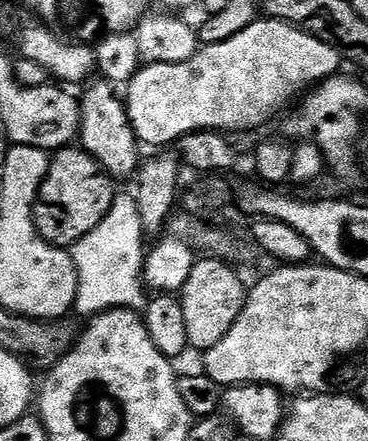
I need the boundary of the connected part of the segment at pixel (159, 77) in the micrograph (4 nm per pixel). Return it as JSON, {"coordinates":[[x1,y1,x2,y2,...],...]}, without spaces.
{"coordinates":[[257,18,242,30,242,34,234,34,234,38,226,38,226,42,203,45,194,58,186,62,144,64,126,85,128,117,137,141,144,146,153,144,156,150,175,145,180,137,191,132,248,132,251,128,262,127,275,112,282,111,284,107,287,109,305,90,337,75,341,71,340,64,342,58,334,46,283,20]]}

